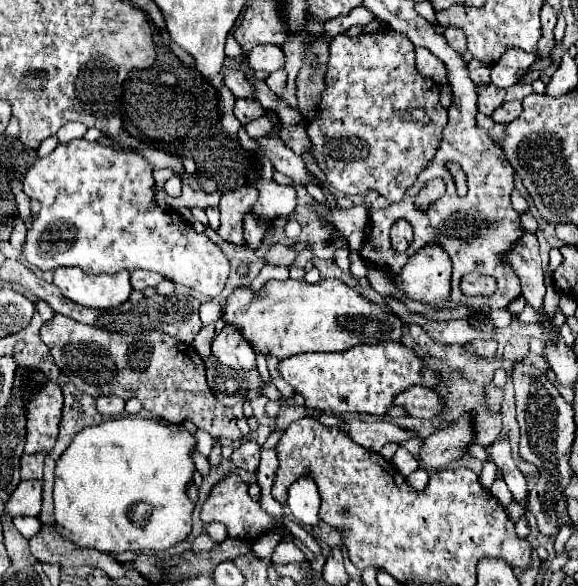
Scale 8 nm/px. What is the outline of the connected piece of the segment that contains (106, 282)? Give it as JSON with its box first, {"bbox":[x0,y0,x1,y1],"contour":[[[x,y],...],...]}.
{"bbox":[53,268,131,308],"contour":[[[57,268],[53,272],[53,284],[65,294],[65,298],[87,308],[113,308],[129,300],[131,282],[129,272],[87,276],[77,268]]]}

